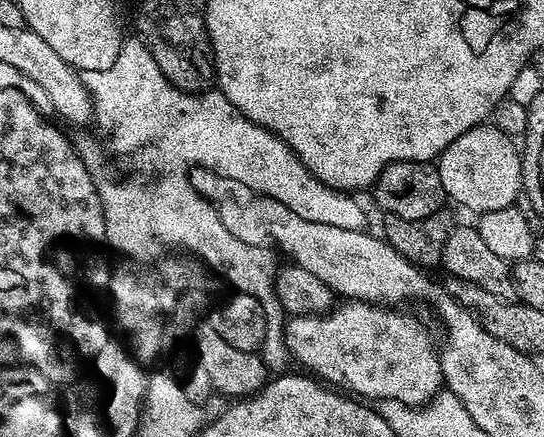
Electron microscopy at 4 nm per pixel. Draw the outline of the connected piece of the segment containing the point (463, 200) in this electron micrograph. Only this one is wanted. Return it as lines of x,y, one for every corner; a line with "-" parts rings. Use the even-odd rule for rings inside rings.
484,123
465,131
461,139
453,139
447,150
437,158
437,168
441,175
441,187
445,187
448,198
467,209
472,209
475,215
489,211
501,211
512,208
515,201
521,197
523,189
523,158
520,146
515,145
516,138
510,133
501,131
493,123

